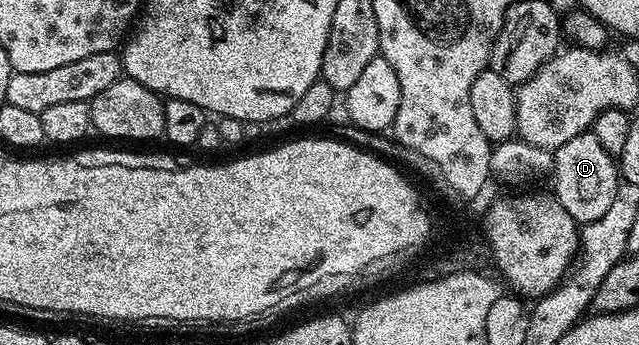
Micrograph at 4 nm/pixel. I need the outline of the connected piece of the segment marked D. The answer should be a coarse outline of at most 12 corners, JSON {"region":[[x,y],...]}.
{"region":[[593,130],[553,153],[555,199],[575,223],[596,221],[620,182]]}

